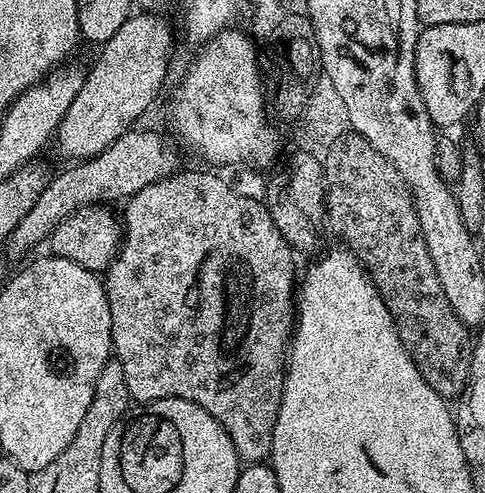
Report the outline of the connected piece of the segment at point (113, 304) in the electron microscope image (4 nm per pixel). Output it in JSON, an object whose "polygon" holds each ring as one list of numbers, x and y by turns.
{"polygon":[[177,171,171,177,150,183,146,187,142,187,142,191,138,191,133,197,129,197,123,206,122,212,122,240,120,243,120,251,116,254,112,264,106,270,106,276,103,278,104,290,108,296,110,303,110,327,112,328,112,352,115,360,122,363,122,375,126,375,126,387,128,388,129,398,133,402,143,403,146,401,157,401,158,399,186,399,198,403,198,407,202,407,210,415,214,415,214,419,218,419,218,423,226,431,226,435,230,435,230,443,234,443,236,453,240,456,241,462,244,463,264,463,271,458,272,444,274,443,274,423,278,419,278,411,282,403,282,391,284,390,284,371,286,368,286,358,288,355,288,346,292,339,292,330,296,324,296,302,298,300,298,269,296,273,296,265,292,262,294,258,294,250,286,239,282,239,282,235,278,231,278,227,274,227,274,219,270,219,270,211,264,205,263,200,247,197,244,193,239,193,236,189,231,189,222,178,219,172,208,171,212,173,184,173,185,171]]}

